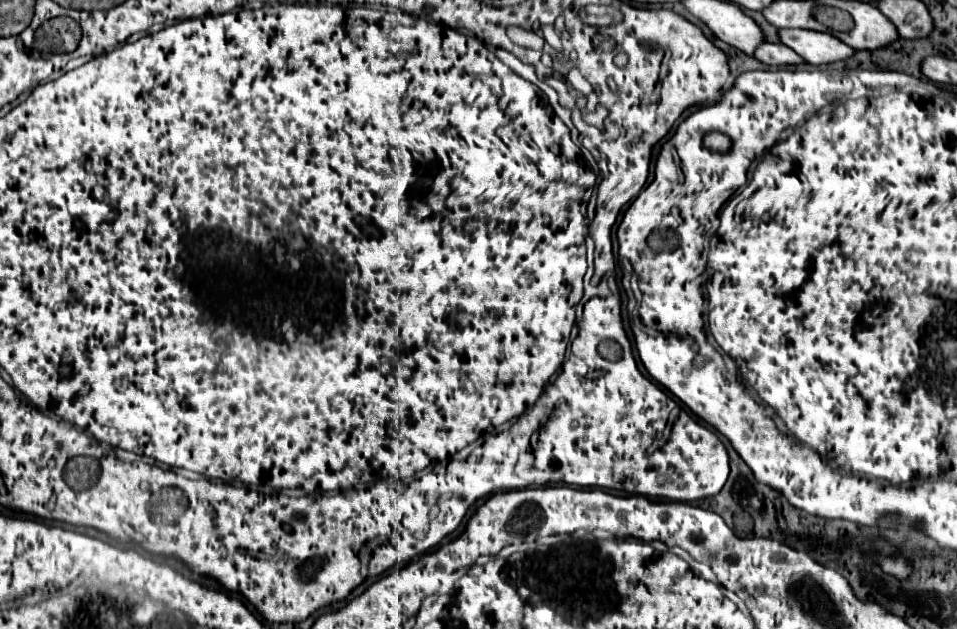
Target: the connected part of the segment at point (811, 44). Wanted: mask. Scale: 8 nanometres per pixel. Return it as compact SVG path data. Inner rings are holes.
M779 29L781 41L799 53L811 65L835 63L853 57L855 49L839 41L829 33L805 31L805 29Z

